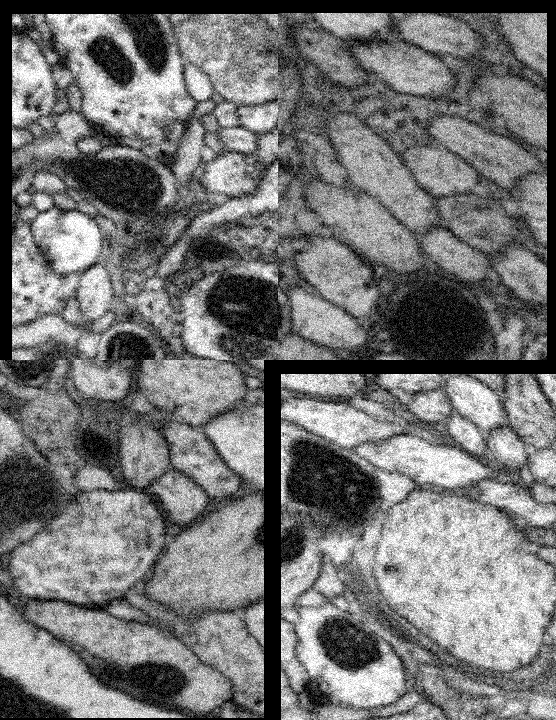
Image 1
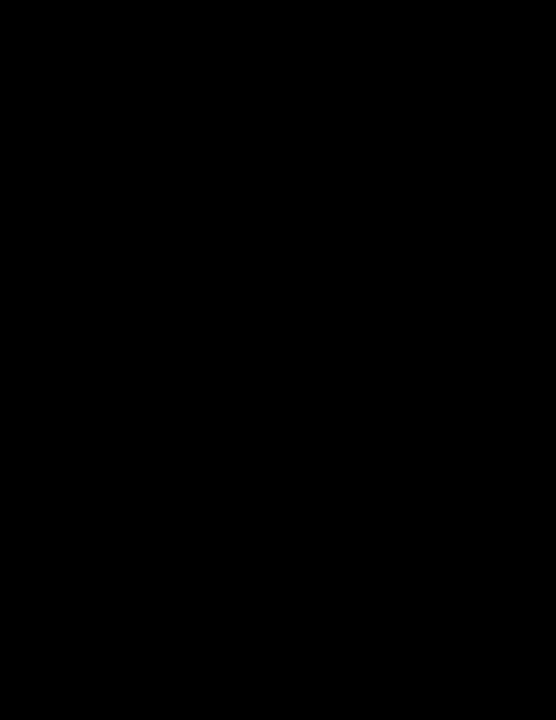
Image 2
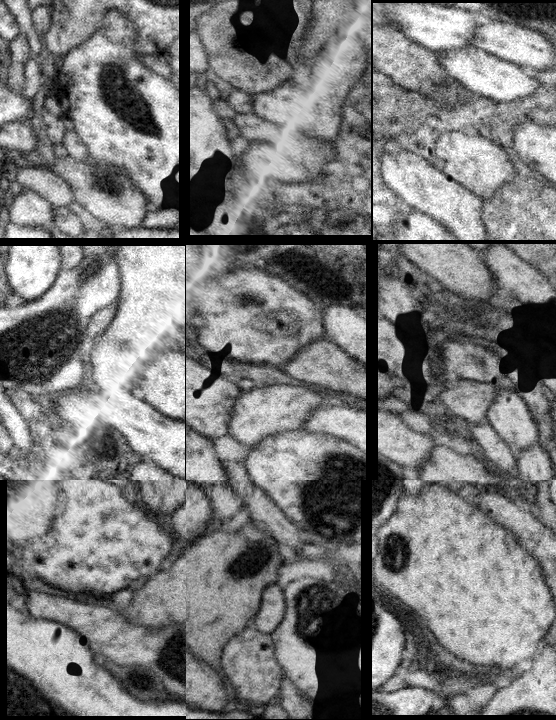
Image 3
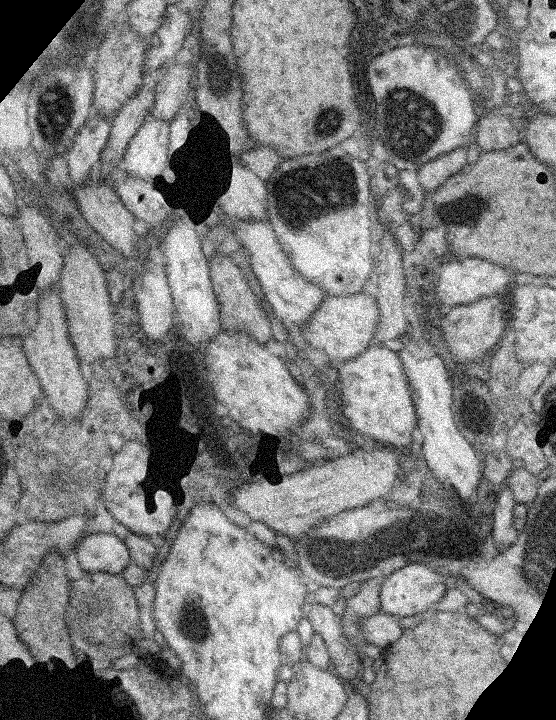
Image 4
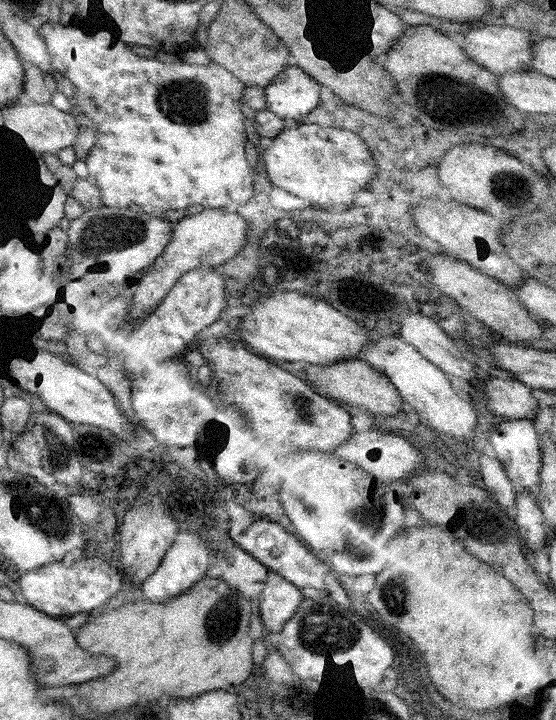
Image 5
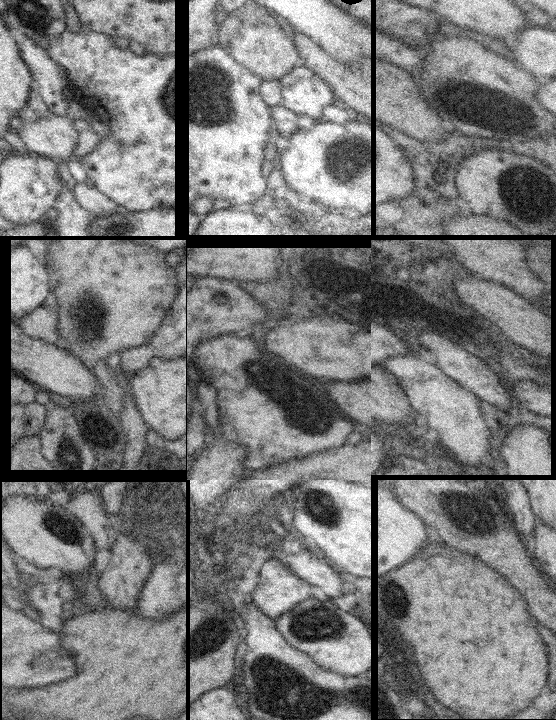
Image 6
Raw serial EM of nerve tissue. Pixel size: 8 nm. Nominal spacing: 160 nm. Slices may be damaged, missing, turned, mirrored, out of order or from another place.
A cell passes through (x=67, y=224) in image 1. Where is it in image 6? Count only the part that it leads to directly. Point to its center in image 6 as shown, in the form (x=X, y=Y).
(x=17, y=283)

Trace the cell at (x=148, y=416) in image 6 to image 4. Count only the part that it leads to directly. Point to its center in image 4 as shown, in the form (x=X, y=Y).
(x=377, y=400)

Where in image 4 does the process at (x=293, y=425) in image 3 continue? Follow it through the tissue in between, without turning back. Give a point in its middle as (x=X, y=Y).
(x=344, y=327)

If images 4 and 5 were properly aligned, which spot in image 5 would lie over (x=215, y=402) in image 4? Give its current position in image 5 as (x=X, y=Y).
(x=295, y=284)

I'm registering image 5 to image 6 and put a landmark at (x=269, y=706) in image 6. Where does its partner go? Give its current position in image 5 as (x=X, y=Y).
(x=270, y=711)

